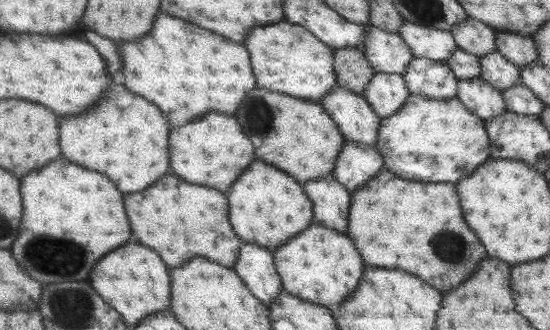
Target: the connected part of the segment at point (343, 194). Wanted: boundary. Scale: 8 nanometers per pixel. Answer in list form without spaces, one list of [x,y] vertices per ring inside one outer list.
[[[333,174],[322,176],[304,184],[306,194],[313,202],[313,215],[319,224],[325,224],[346,234],[352,193]]]

